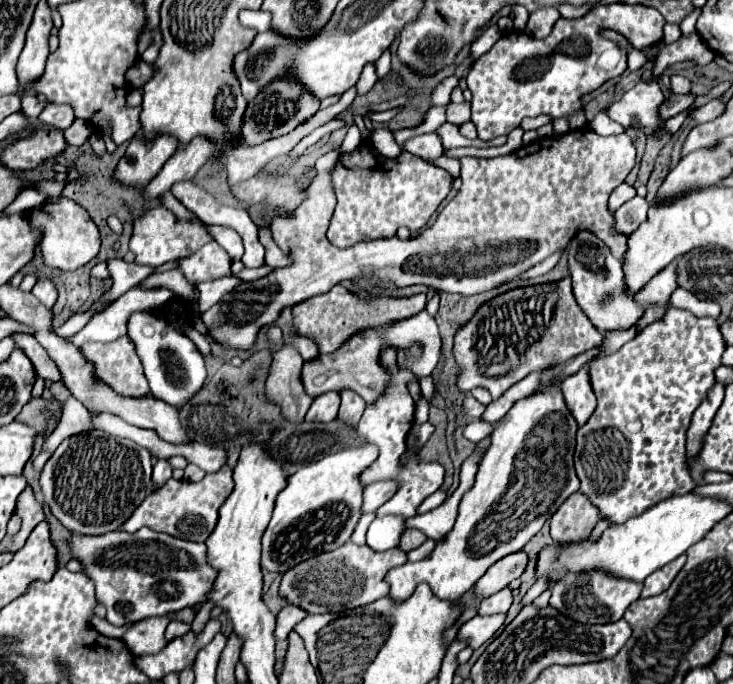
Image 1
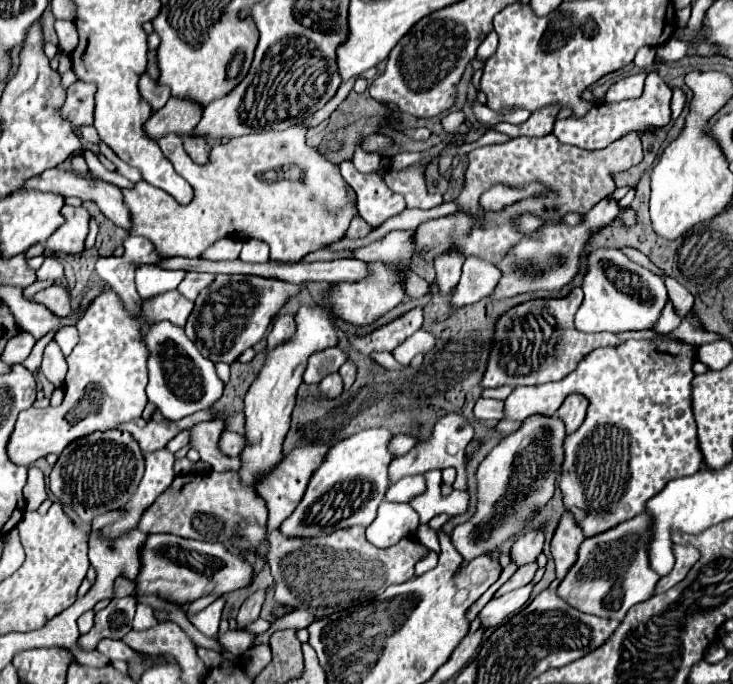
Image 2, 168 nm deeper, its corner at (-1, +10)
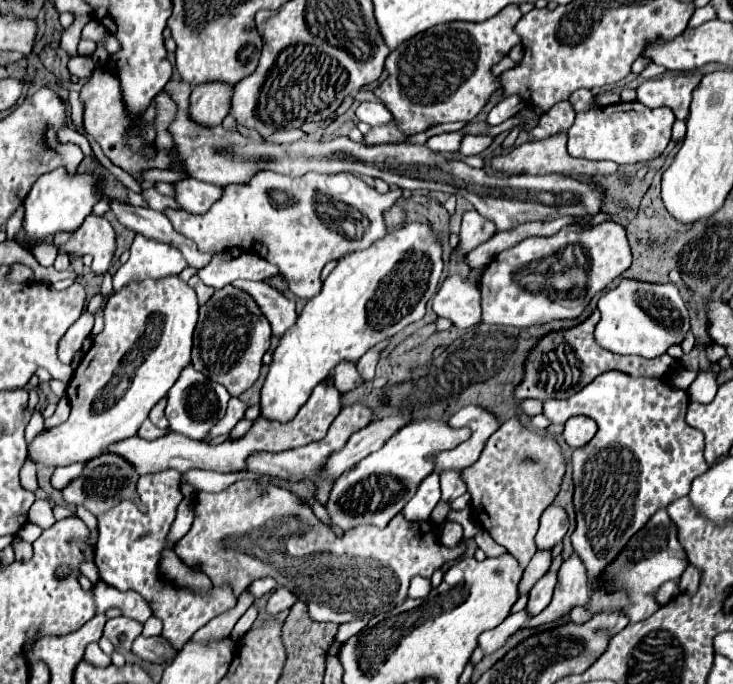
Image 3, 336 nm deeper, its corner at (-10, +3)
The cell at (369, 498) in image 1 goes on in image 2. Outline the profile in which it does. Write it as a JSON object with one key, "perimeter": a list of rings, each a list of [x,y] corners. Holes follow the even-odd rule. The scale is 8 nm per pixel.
{"perimeter":[[[447,414],[439,418],[431,430],[431,436],[417,442],[405,456],[397,456],[391,462],[391,482],[397,482],[403,476],[411,474],[425,474],[429,470],[443,470],[453,466],[456,469],[457,476],[453,483],[453,489],[466,491],[467,477],[464,465],[465,446],[473,440],[473,426],[461,416],[461,414]]]}

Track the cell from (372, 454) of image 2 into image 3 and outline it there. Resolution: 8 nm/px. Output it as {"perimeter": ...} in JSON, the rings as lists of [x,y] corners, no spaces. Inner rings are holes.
{"perimeter":[[[414,421],[398,429],[376,453],[364,457],[358,465],[344,471],[332,485],[332,493],[328,497],[328,517],[330,527],[346,533],[348,529],[360,525],[376,525],[384,527],[390,523],[394,515],[402,511],[408,499],[414,495],[418,483],[432,473],[434,465],[428,461],[428,455],[444,449],[452,449],[470,437],[470,429],[452,429],[444,421]]]}

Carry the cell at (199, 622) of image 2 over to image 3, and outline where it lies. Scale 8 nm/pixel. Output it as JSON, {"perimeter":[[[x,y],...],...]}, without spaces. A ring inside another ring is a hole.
{"perimeter":[[[166,469],[164,473],[150,473],[138,479],[140,501],[122,501],[108,513],[98,517],[98,543],[96,543],[96,567],[100,579],[114,585],[120,591],[134,589],[152,603],[152,615],[162,619],[162,637],[168,639],[176,649],[204,627],[210,619],[226,613],[236,605],[232,591],[224,587],[214,587],[210,595],[200,597],[192,591],[178,591],[170,583],[160,583],[158,579],[158,559],[164,547],[174,547],[166,543],[166,533],[176,517],[176,507],[184,499],[180,493],[180,473],[176,469]]]}

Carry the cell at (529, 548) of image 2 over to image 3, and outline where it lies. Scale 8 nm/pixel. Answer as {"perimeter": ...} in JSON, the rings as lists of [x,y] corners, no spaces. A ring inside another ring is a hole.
{"perimeter":[[[550,505],[540,519],[540,529],[534,537],[536,549],[552,549],[568,531],[568,515],[562,507]]]}

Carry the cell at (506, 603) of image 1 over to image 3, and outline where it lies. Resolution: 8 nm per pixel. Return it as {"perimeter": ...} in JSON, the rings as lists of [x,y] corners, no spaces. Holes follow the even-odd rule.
{"perimeter":[[[538,551],[538,553],[532,557],[532,561],[528,563],[528,567],[526,567],[526,571],[524,571],[524,577],[522,577],[520,585],[518,585],[518,595],[520,595],[520,597],[526,595],[540,577],[544,577],[544,573],[546,573],[548,567],[550,567],[550,563],[552,563],[550,551]]]}

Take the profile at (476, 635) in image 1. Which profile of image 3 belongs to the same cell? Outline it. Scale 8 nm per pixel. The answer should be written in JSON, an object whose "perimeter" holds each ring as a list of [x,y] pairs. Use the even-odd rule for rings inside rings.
{"perimeter":[[[546,573],[532,589],[530,589],[530,597],[528,597],[528,603],[526,603],[526,613],[528,617],[534,617],[538,615],[552,599],[552,591],[554,591],[554,585],[556,585],[556,573]]]}

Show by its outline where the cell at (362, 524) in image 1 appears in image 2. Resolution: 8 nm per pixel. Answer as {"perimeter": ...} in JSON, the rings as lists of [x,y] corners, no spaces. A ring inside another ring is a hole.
{"perimeter":[[[415,474],[415,476],[405,476],[401,480],[397,480],[395,484],[389,486],[387,490],[387,502],[403,502],[407,504],[409,500],[413,500],[415,496],[425,492],[425,478],[423,474]]]}

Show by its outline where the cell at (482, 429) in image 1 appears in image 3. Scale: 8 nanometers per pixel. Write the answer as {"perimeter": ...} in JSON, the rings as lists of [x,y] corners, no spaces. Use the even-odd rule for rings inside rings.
{"perimeter":[[[608,371],[588,383],[584,389],[568,399],[546,399],[544,417],[552,424],[564,424],[570,417],[588,415],[596,421],[598,433],[588,445],[572,453],[572,479],[574,479],[574,509],[576,529],[572,545],[588,569],[588,585],[600,577],[604,567],[620,553],[628,539],[644,527],[644,523],[658,511],[666,509],[672,501],[684,497],[694,477],[708,471],[702,457],[704,435],[684,421],[690,397],[684,389],[674,389],[666,377],[628,377],[628,373]]]}

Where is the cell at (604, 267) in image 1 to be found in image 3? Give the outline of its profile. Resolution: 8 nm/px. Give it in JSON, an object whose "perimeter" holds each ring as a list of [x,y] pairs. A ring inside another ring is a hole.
{"perimeter":[[[622,279],[616,289],[606,291],[598,299],[598,311],[602,317],[594,329],[596,343],[620,355],[642,355],[648,359],[658,357],[666,353],[672,343],[680,343],[690,329],[688,309],[680,297],[680,291],[672,283]]]}

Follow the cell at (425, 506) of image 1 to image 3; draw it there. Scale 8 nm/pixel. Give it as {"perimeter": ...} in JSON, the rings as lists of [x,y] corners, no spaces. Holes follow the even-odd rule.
{"perimeter":[[[510,419],[500,425],[500,429],[484,445],[478,461],[472,467],[462,469],[462,481],[472,495],[472,511],[476,519],[482,521],[482,507],[492,523],[482,523],[482,527],[492,535],[492,539],[514,555],[522,569],[526,569],[534,547],[534,535],[538,531],[538,521],[542,511],[554,501],[558,485],[564,475],[564,457],[558,443],[552,437],[538,435],[520,425],[518,419]]]}

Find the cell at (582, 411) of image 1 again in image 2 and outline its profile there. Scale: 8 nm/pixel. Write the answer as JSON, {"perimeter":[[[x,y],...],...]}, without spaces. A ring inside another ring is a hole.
{"perimeter":[[[571,394],[571,396],[567,396],[567,400],[557,410],[557,418],[563,420],[565,432],[571,434],[571,432],[575,432],[583,424],[585,412],[587,412],[587,400],[579,398],[577,394]]]}

